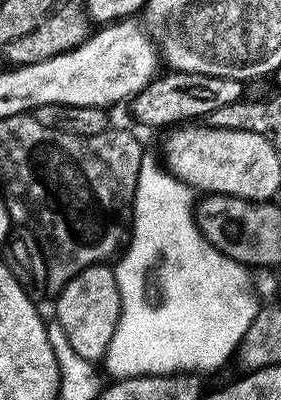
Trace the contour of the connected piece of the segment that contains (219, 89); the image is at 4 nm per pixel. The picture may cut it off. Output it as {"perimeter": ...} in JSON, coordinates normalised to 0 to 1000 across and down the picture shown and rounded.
{"perimeter":[[[616,175],[594,183],[594,190],[566,188],[509,230],[473,243],[477,290],[520,320],[591,320],[601,310],[641,308],[644,300],[690,305],[701,290],[747,295],[769,275],[843,260],[868,240],[868,210],[854,200]]]}

